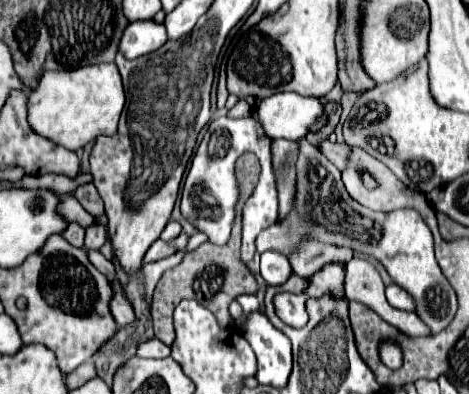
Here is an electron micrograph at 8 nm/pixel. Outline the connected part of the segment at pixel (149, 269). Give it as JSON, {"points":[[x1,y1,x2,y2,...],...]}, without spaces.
{"points":[[177,252,177,254,169,256,169,258,159,260,159,262,143,264,141,272,143,272,143,280,145,280,145,300,147,300,147,302,151,302,151,294,153,294,153,290,155,290,159,278,163,276,163,272,169,270,169,268,173,268,173,266,177,266,177,264,181,262,181,258,183,258,183,252]]}

